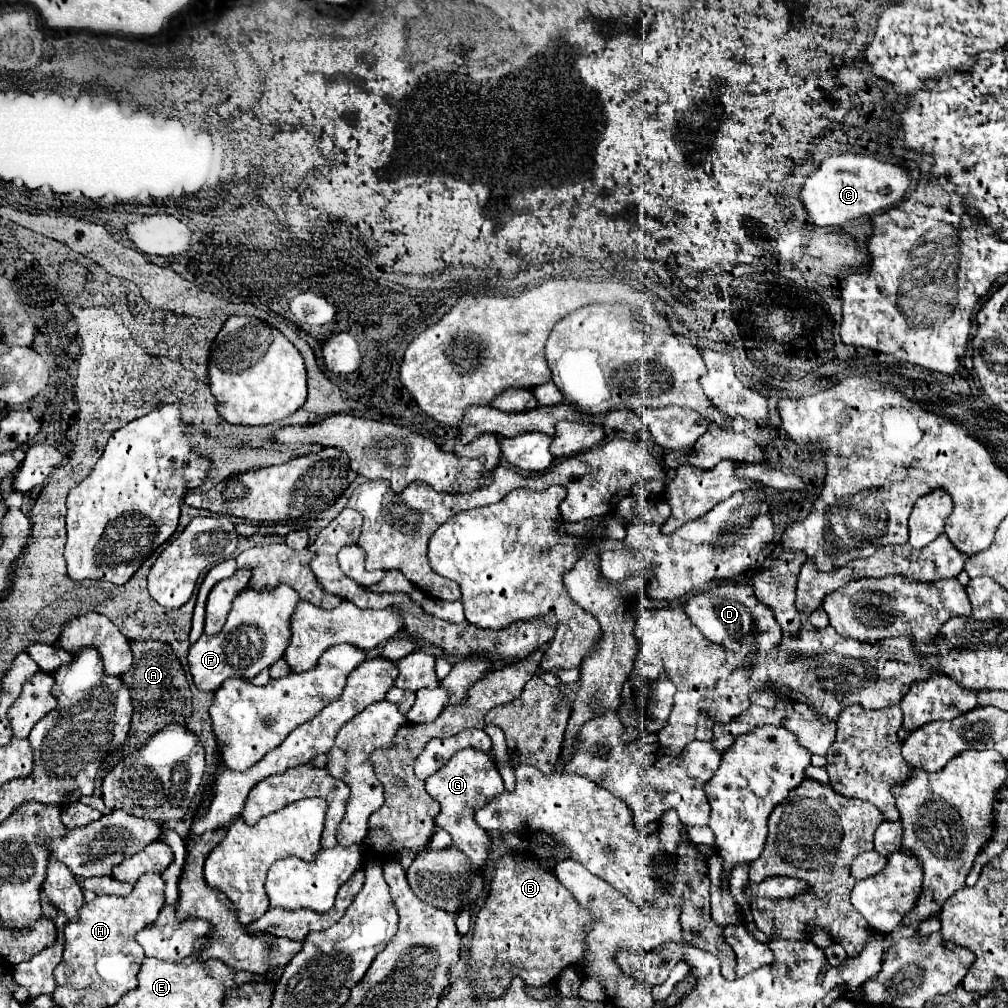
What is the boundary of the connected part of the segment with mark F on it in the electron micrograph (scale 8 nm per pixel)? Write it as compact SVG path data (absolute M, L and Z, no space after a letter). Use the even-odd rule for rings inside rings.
M278 586L274 592L266 592L266 590L256 592L252 588L242 590L232 604L232 610L228 614L228 620L226 620L222 632L218 632L216 636L204 636L202 634L200 640L190 646L188 664L190 664L190 672L192 672L196 688L204 690L204 692L214 692L228 678L252 680L264 668L270 668L276 660L280 660L284 656L284 650L288 646L288 640L290 640L290 616L292 616L298 602L300 602L300 598L290 586Z

